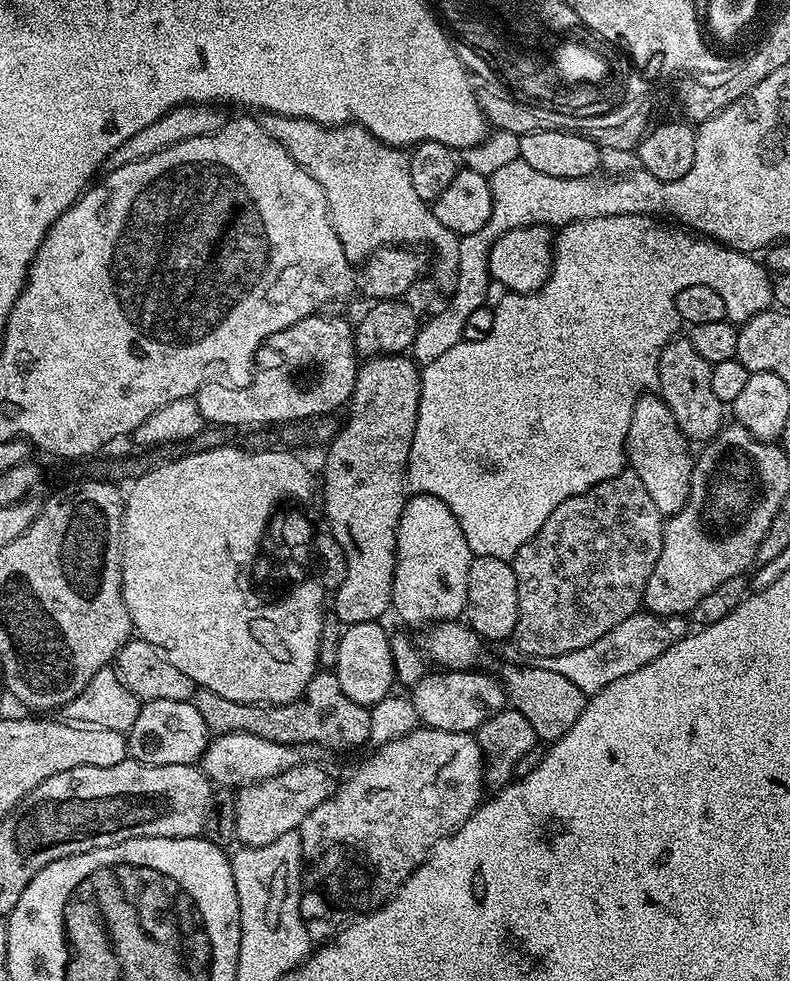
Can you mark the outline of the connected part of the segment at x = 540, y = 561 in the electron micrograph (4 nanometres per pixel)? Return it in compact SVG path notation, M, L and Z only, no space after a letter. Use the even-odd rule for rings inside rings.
M631 470L620 472L614 478L602 482L582 494L566 498L566 502L558 505L554 514L550 514L550 518L546 518L542 530L538 530L538 534L534 534L534 538L530 538L530 542L526 542L526 546L522 546L518 550L518 554L513 556L510 561L514 570L514 578L518 582L518 614L520 617L514 633L514 641L516 640L517 646L528 656L544 656L543 658L561 656L570 650L582 650L582 646L590 646L590 642L598 642L598 638L602 638L602 634L614 630L614 626L618 626L618 622L641 611L646 582L650 578L650 574L654 574L654 562L658 562L658 554L662 554L665 523L666 517L658 510L658 506L654 506L646 486L642 486L642 478L638 478L638 474L634 474Z

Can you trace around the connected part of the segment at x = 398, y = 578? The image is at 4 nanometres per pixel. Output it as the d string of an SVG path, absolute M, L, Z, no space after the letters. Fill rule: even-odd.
M409 495L396 531L394 612L408 624L428 624L424 626L463 617L468 607L468 575L473 559L450 506L433 496Z

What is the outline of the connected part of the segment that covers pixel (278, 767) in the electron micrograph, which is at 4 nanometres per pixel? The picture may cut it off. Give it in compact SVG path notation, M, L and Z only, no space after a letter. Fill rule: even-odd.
M226 732L209 743L202 757L202 771L213 785L239 790L259 780L274 778L294 766L305 763L305 749L295 744L279 744L245 732Z

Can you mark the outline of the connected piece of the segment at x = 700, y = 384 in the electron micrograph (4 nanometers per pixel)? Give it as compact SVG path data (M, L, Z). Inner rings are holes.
M673 338L662 350L660 361L658 362L658 395L664 404L674 414L674 422L682 430L682 434L687 436L689 441L707 442L712 440L726 423L726 406L714 394L714 389L710 387L710 374L712 366L694 350L691 339Z

